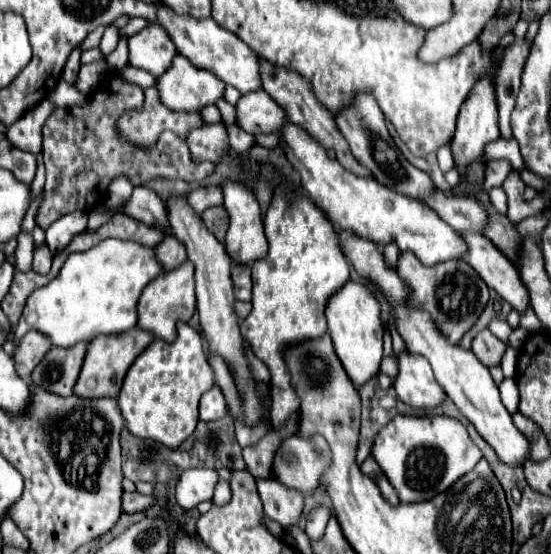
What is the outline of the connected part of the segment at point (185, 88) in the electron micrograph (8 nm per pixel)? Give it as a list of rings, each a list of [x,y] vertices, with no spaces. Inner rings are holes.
[[[176,56],[172,68],[156,78],[162,102],[176,112],[200,112],[224,98],[226,84],[212,72],[196,68],[188,58]]]

